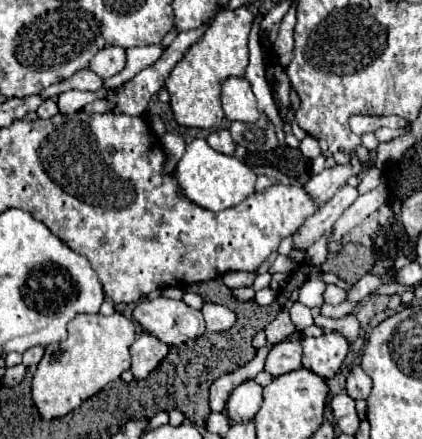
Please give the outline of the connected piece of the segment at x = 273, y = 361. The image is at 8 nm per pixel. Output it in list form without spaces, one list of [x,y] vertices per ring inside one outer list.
[[[300,332],[298,338],[286,338],[270,350],[266,358],[266,370],[272,376],[280,376],[302,366],[302,338],[304,334]]]

